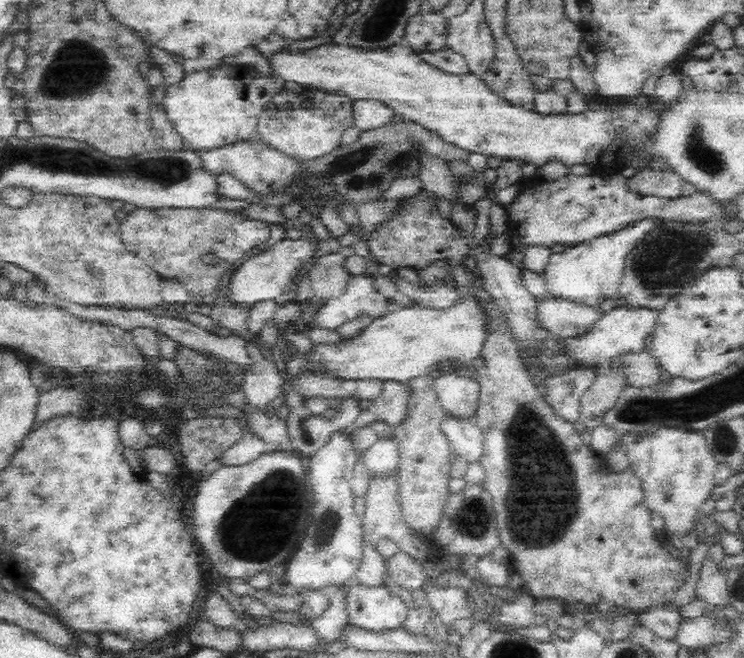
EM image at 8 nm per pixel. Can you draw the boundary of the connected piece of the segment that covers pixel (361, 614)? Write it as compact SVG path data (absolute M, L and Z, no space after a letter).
M348 580L314 586L310 590L322 592L326 596L328 609L334 604L336 598L340 598L342 612L346 614L346 620L352 624L364 628L398 628L406 626L408 614L407 603L380 583L364 583L358 580Z

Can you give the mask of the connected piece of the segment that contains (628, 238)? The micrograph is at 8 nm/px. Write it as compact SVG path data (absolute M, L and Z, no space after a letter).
M654 219L642 220L628 230L620 230L608 237L567 246L564 252L552 252L546 258L540 276L544 280L545 297L568 301L578 306L585 306L595 312L608 312L619 305L622 292L624 258L634 248L634 243L654 224Z

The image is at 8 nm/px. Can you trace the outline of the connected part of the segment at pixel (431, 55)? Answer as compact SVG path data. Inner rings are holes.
M448 44L434 52L421 51L414 47L410 47L410 49L420 60L427 62L432 68L436 68L440 72L462 76L474 74L474 71L470 69L469 60L464 55L452 50Z

